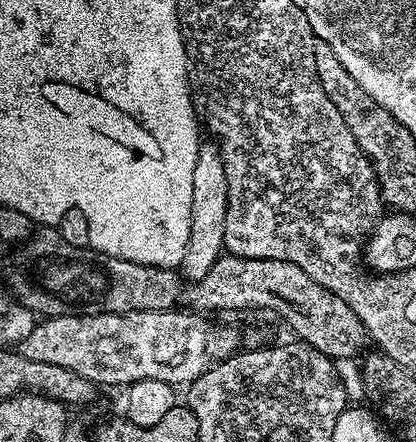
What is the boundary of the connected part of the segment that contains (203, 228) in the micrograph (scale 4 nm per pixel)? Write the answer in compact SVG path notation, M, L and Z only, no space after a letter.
M213 140L198 145L196 171L192 171L192 231L180 272L187 282L204 279L212 263L224 253L224 223L228 219L228 175L224 173L222 151Z

